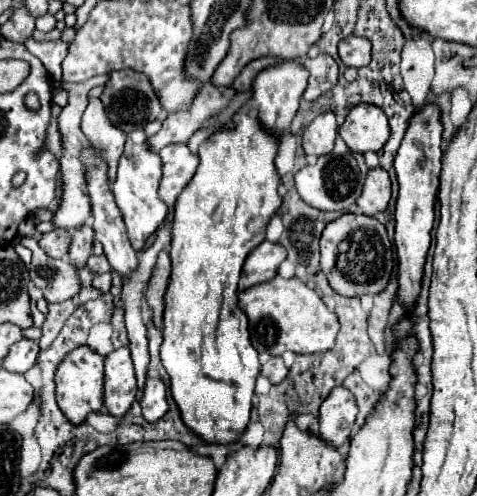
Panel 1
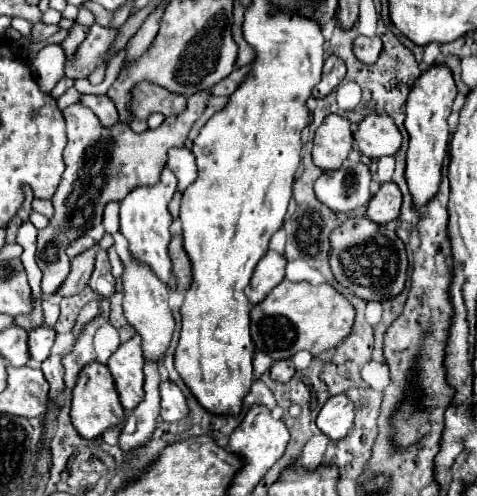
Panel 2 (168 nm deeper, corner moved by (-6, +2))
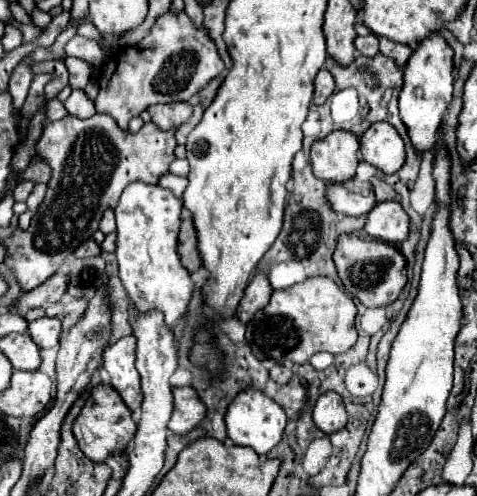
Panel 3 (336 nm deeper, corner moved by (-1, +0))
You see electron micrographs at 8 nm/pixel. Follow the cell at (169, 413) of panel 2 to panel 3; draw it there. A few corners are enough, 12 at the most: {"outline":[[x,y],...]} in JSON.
{"outline":[[193,388],[173,390],[169,430],[187,434],[207,416]]}

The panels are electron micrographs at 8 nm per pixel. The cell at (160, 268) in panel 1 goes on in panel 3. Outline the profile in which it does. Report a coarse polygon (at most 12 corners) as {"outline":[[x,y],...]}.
{"outline":[[183,208],[179,254],[183,266],[195,272],[203,262],[197,250],[191,212]]}

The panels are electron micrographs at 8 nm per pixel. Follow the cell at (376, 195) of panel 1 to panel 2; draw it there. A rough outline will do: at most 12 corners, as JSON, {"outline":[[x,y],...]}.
{"outline":[[384,182],[370,198],[366,216],[378,224],[398,218],[400,188]]}

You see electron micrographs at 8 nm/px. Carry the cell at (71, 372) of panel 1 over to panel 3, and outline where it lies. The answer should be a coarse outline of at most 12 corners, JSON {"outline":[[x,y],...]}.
{"outline":[[99,384],[73,424],[93,462],[125,452],[137,426],[121,396]]}

